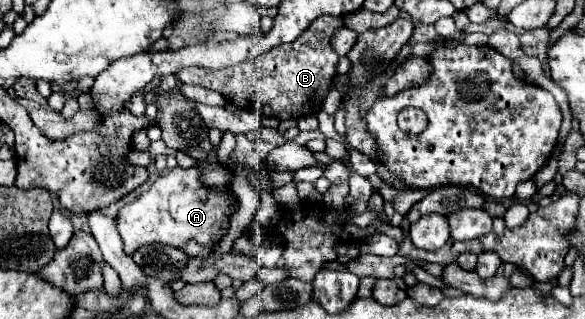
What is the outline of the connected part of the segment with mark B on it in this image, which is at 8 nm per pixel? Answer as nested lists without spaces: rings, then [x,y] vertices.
[[[323,16],[303,30],[303,34],[289,44],[273,46],[257,58],[247,58],[229,68],[211,70],[201,66],[181,68],[177,80],[183,84],[199,84],[225,96],[225,100],[237,108],[253,110],[269,118],[291,120],[313,116],[321,110],[323,100],[331,92],[337,78],[337,52],[331,46],[331,38],[343,28],[343,18]]]

